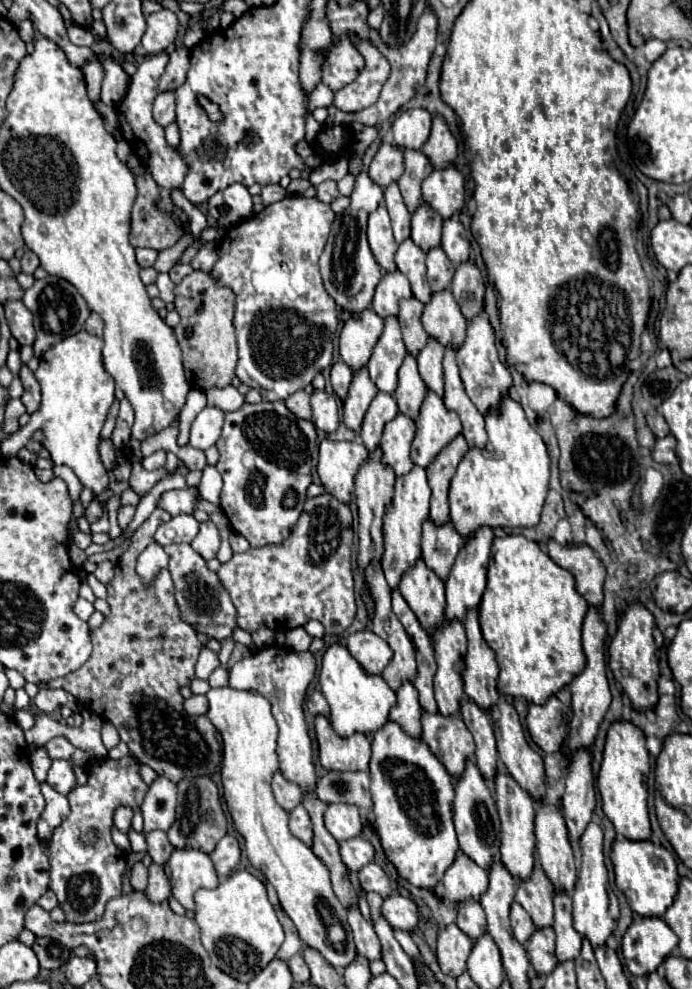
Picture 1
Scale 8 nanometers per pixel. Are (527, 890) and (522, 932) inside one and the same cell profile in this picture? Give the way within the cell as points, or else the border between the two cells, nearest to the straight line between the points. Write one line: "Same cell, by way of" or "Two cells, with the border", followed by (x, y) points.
Two cells, with the border (515, 902), (518, 902), (526, 910), (526, 913), (530, 915), (530, 917), (532, 918), (532, 923), (534, 923), (535, 930)

